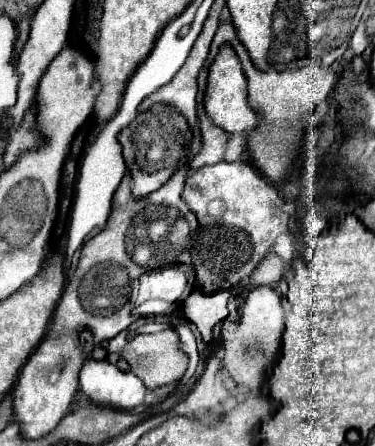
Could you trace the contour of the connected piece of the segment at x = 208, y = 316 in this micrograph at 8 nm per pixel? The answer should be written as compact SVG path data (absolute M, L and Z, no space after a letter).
M194 289L183 301L183 315L187 321L195 323L205 345L213 343L211 329L215 323L227 319L228 303L233 293L228 289L219 289L212 294L205 294L201 289Z

